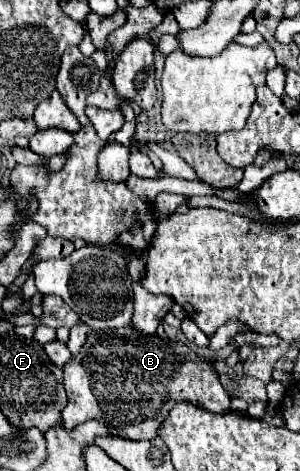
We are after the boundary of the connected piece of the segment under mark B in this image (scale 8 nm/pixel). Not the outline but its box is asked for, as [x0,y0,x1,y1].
[62,328,230,440]

